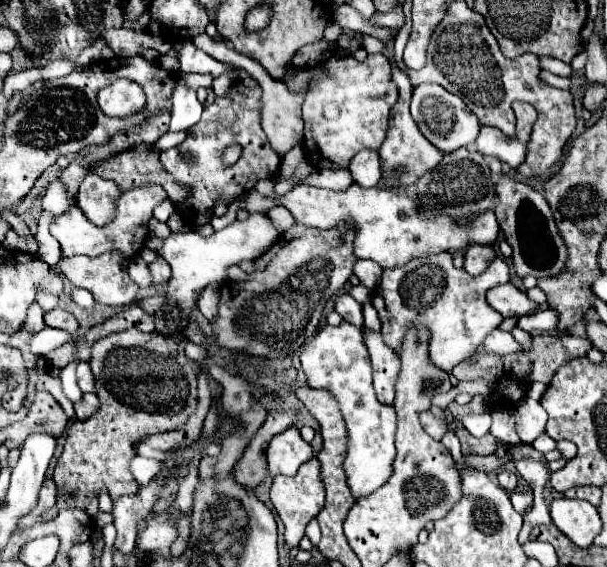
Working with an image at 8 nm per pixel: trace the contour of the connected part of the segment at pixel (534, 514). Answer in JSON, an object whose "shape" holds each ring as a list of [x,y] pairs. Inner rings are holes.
{"shape":[[[534,485],[534,491],[532,491],[532,495],[534,495],[534,505],[532,505],[532,509],[524,515],[524,527],[522,527],[522,531],[520,531],[520,543],[524,545],[524,543],[528,543],[530,541],[530,533],[532,533],[532,529],[536,527],[536,525],[548,525],[552,519],[550,519],[550,513],[548,513],[548,507],[546,507],[546,503],[544,503],[544,487],[546,485]]]}

